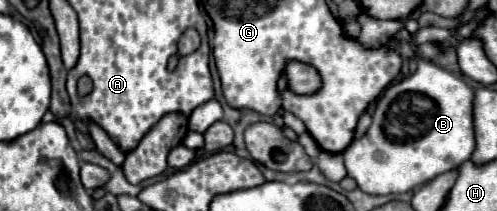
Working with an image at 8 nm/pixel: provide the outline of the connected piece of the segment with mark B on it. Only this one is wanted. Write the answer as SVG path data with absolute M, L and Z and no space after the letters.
M419 60L415 74L391 84L381 94L371 128L343 152L347 176L367 194L403 194L461 166L475 148L473 92L449 70Z

